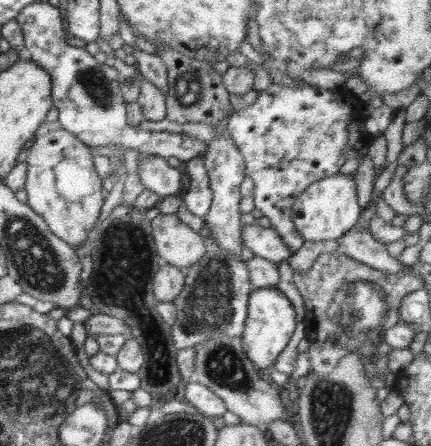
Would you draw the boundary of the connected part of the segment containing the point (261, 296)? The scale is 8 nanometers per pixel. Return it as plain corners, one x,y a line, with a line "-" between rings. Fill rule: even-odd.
276,285
275,287
260,287
250,292
247,318
240,338
244,353
263,375
267,376
268,372
273,370
278,355
290,341
297,323
294,319
295,315
294,306

